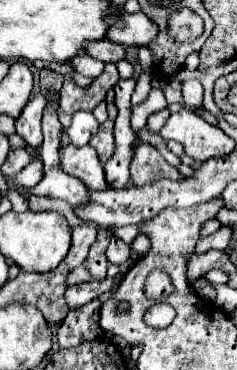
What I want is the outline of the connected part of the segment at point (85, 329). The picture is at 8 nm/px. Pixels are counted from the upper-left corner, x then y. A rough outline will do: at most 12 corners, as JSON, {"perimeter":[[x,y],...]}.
{"perimeter":[[100,300],[70,310],[58,328],[58,346],[104,338]]}

